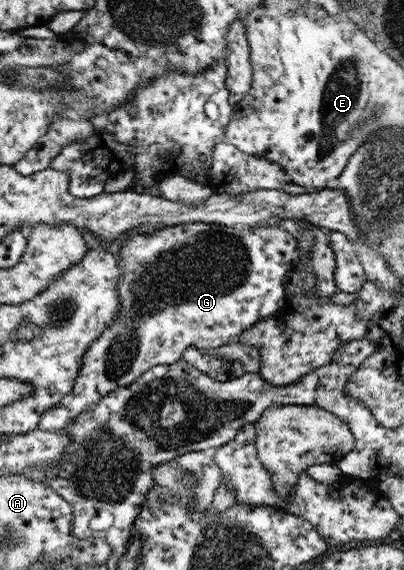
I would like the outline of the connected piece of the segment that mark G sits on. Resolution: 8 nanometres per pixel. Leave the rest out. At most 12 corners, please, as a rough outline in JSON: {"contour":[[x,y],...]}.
{"contour":[[191,222],[118,244],[120,313],[61,431],[191,346],[285,306],[285,228]]}

